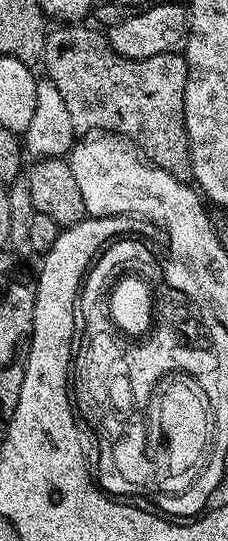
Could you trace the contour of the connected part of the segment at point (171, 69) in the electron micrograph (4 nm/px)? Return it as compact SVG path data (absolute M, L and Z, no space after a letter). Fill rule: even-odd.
M61 24L58 30L50 29L43 55L44 73L55 84L55 88L59 88L67 104L67 112L71 112L74 131L119 134L144 151L154 166L163 168L163 172L175 176L180 182L189 182L193 176L185 127L185 89L189 65L185 63L184 53L146 58L119 56L119 52L109 46L108 37L100 29L81 25L85 24Z

